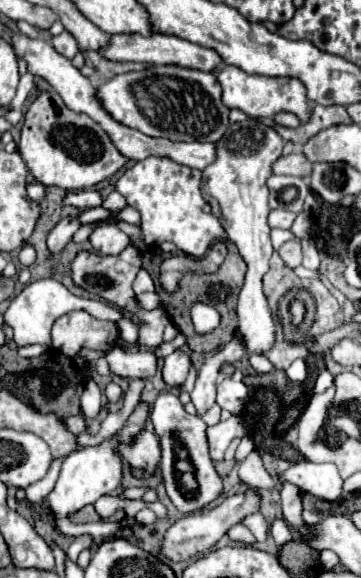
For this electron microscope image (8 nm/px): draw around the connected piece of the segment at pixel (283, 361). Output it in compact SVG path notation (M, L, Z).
M276 334L276 344L272 346L272 350L268 350L268 354L264 354L274 368L286 370L296 358L306 358L308 352L300 346L290 346L288 342L284 342L282 334Z

